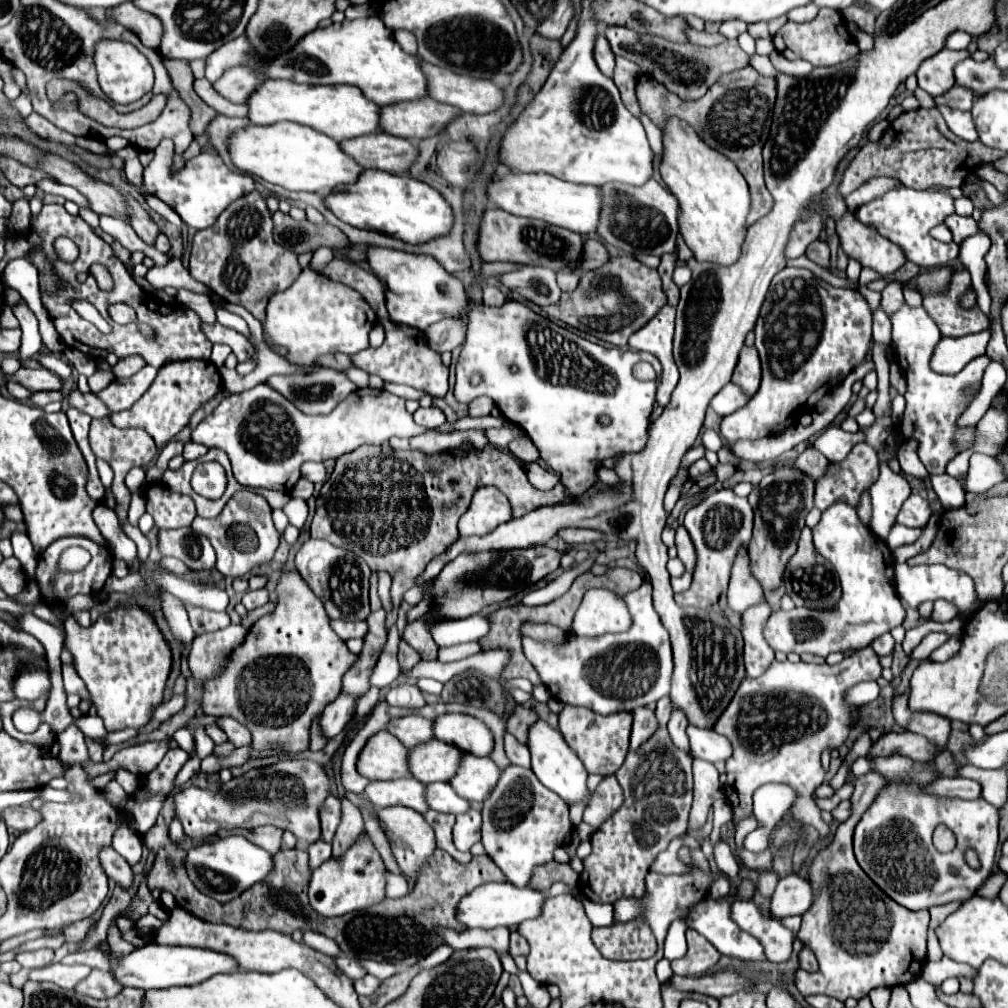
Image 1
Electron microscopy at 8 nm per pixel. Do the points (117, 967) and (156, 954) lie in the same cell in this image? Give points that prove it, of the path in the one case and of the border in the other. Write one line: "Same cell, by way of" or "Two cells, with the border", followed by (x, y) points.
Same cell, by way of (137, 967)

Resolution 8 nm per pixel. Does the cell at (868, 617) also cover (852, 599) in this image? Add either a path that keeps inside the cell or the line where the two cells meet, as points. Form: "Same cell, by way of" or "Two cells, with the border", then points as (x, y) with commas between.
Same cell, by way of (861, 608)

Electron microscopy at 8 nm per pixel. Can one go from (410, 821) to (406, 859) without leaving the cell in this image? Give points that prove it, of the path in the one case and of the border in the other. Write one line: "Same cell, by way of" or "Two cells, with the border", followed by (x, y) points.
Same cell, by way of (418, 859)

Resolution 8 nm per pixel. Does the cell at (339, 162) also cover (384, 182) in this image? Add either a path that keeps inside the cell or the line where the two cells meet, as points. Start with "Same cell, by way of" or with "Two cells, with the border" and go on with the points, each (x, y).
Two cells, with the border (327, 196), (329, 196), (329, 194), (334, 194), (336, 191), (344, 187), (354, 186), (361, 179), (363, 172), (366, 171), (366, 169)

